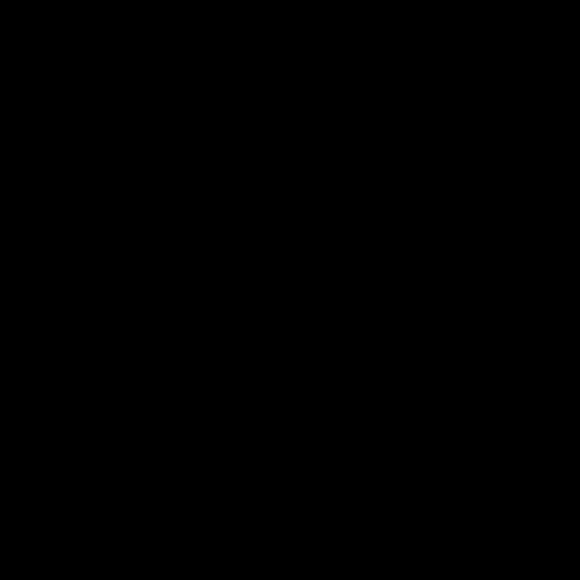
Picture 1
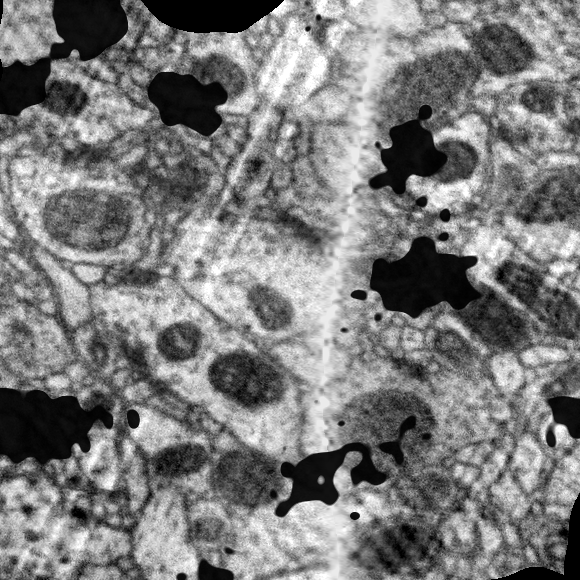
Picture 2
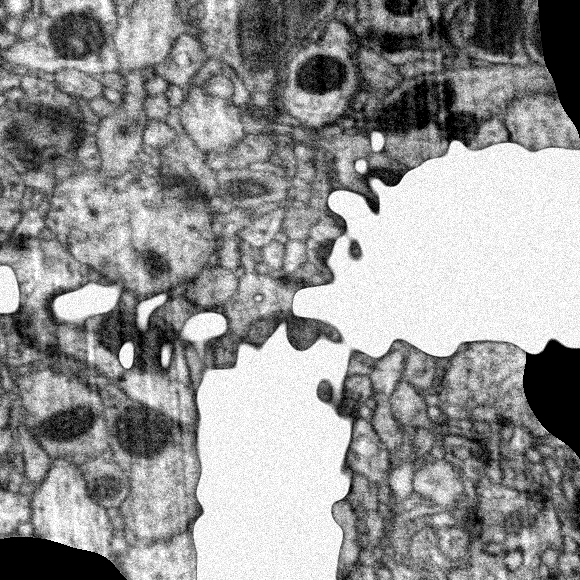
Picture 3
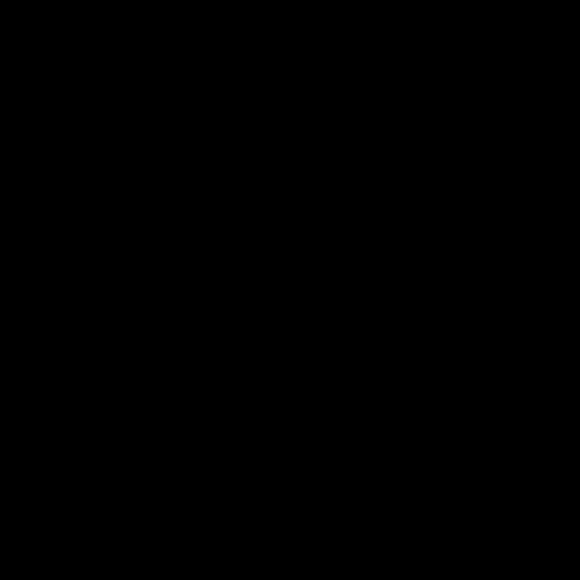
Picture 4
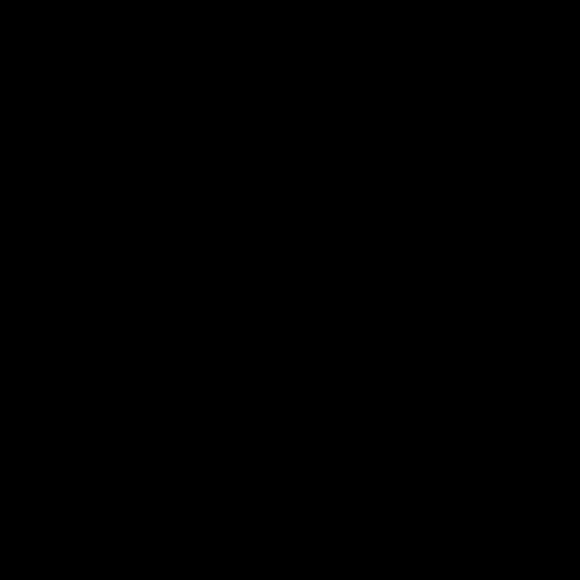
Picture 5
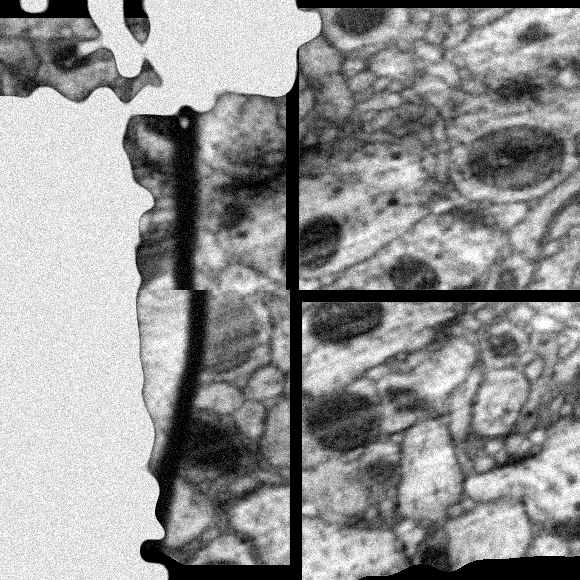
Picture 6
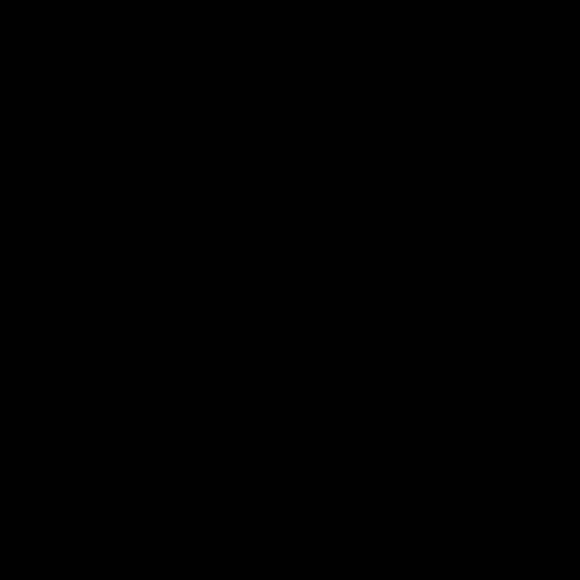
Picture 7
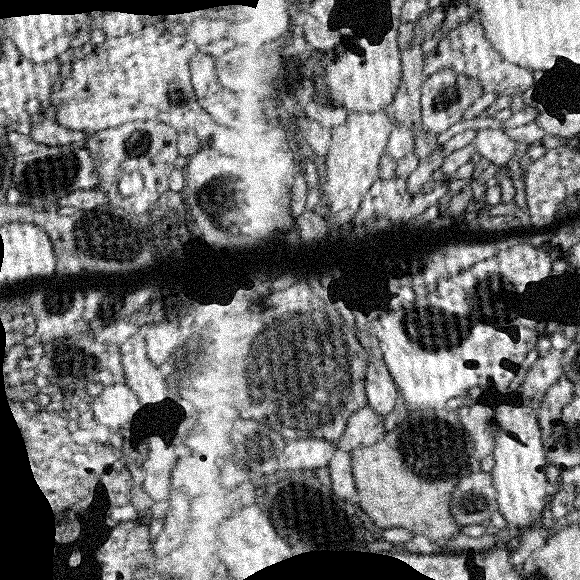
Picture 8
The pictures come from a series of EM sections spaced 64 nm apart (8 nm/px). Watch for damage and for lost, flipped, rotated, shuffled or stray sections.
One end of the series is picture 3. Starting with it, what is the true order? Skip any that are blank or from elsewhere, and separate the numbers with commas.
3, 2, 6, 8

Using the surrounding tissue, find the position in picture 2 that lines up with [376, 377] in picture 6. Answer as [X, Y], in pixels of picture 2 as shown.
[217, 434]

